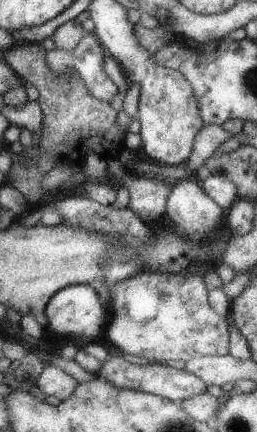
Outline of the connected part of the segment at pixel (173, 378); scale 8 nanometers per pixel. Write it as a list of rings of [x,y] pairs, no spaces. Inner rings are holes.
[[[121,355],[110,356],[107,361],[101,361],[99,376],[103,377],[107,383],[115,385],[115,387],[135,389],[135,391],[159,395],[163,399],[177,402],[203,393],[207,389],[207,384],[202,379],[195,377],[193,373],[189,373],[187,370],[176,370],[167,364],[158,363],[147,363],[145,365],[131,364],[125,361]]]

